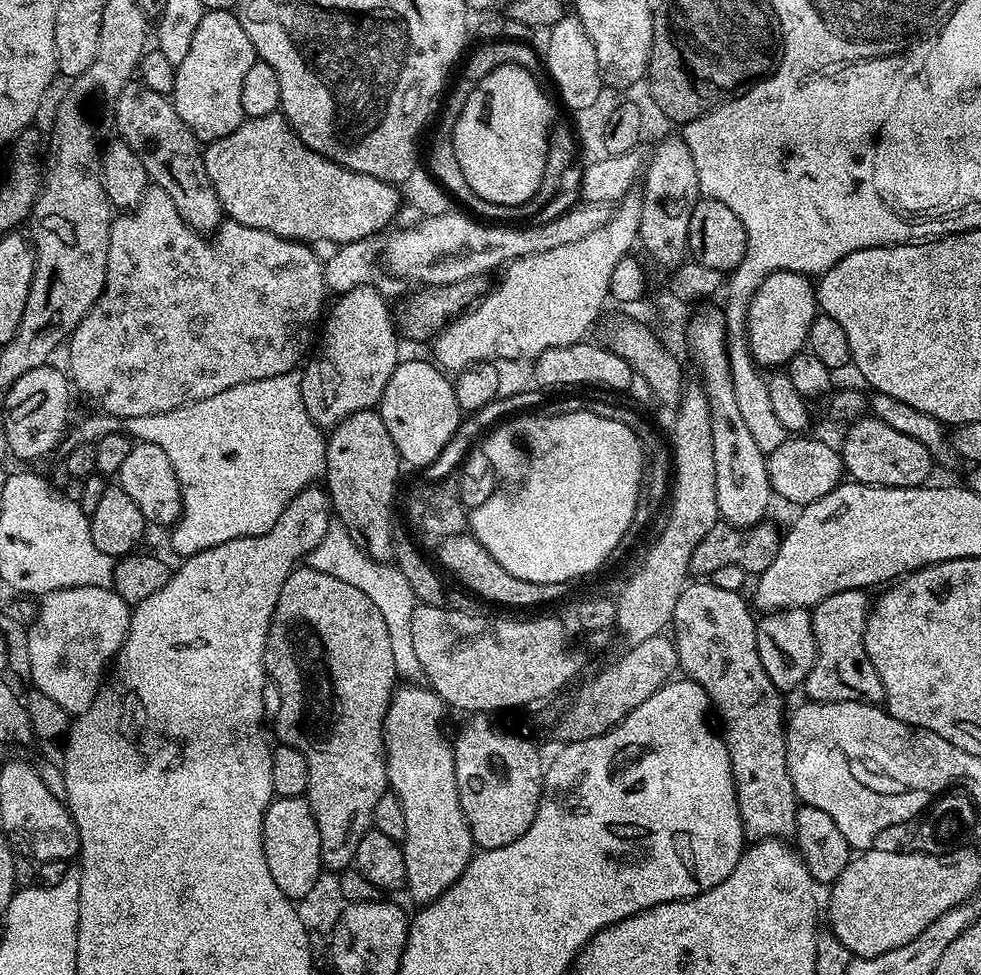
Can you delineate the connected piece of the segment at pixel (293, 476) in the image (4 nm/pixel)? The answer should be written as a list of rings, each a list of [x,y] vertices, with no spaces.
[[[293,370],[275,376],[274,378],[262,378],[261,380],[251,380],[238,386],[230,386],[230,390],[222,390],[222,394],[210,394],[210,398],[202,398],[194,401],[193,404],[183,404],[174,410],[166,410],[162,414],[150,414],[149,416],[134,416],[127,421],[126,432],[129,437],[139,438],[146,443],[153,443],[166,454],[170,466],[173,467],[174,474],[177,476],[177,482],[180,483],[181,502],[183,508],[180,517],[175,522],[172,532],[172,544],[176,547],[176,552],[180,558],[187,558],[198,554],[207,548],[218,546],[222,542],[230,542],[239,536],[261,536],[266,534],[278,522],[282,510],[288,508],[297,494],[309,486],[315,485],[316,480],[321,479],[324,472],[324,449],[326,447],[325,433],[313,422],[306,406],[302,402],[302,390],[300,389],[301,373]]]

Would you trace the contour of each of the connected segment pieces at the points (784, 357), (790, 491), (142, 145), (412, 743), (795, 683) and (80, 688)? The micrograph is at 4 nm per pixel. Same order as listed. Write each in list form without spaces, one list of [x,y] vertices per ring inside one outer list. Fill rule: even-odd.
[[[772,272],[765,276],[762,286],[758,286],[747,303],[746,335],[753,360],[768,370],[787,365],[793,354],[807,345],[808,331],[818,314],[813,281],[799,272]]]
[[[796,434],[784,440],[778,450],[767,453],[768,477],[772,491],[777,497],[789,500],[795,506],[803,506],[830,494],[845,479],[844,459],[835,447],[831,448],[824,440],[804,440],[803,435]]]
[[[129,82],[118,94],[115,131],[141,159],[149,181],[170,194],[170,202],[194,231],[209,234],[219,226],[220,219],[225,219],[225,210],[206,174],[201,145],[178,118],[168,96],[150,90],[142,82]]]
[[[408,682],[392,694],[384,716],[384,765],[388,787],[402,802],[402,814],[406,814],[406,838],[402,842],[408,879],[406,892],[417,900],[417,905],[423,906],[454,886],[472,860],[474,845],[458,798],[456,754],[449,737],[444,737],[446,705],[432,688],[420,686]]]
[[[780,608],[776,612],[765,612],[756,621],[756,641],[758,642],[758,658],[762,658],[762,670],[770,674],[770,682],[788,694],[799,689],[810,674],[816,657],[816,639],[812,629],[812,613],[807,608]]]
[[[96,585],[54,590],[44,594],[39,602],[41,604],[36,617],[27,625],[31,687],[46,694],[46,698],[54,698],[54,702],[58,702],[58,706],[62,706],[62,710],[66,710],[73,717],[81,716],[83,712],[90,710],[90,706],[96,701],[102,681],[115,661],[116,653],[120,651],[132,621],[132,608],[111,587],[99,588]]]

